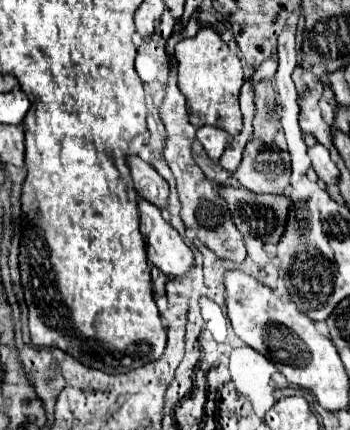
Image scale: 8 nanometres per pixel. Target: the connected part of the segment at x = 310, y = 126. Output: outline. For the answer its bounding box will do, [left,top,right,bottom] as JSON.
[298,87,332,147]

